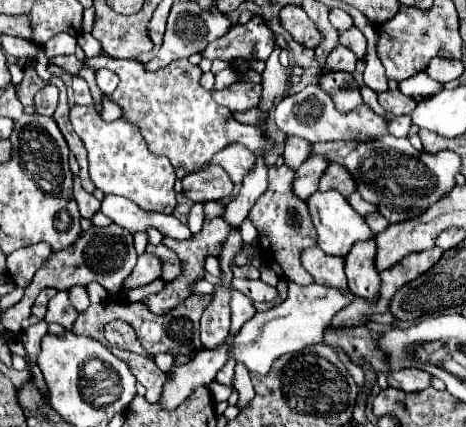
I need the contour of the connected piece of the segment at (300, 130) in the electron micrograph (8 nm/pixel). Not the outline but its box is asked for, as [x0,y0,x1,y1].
[274,86,388,142]

